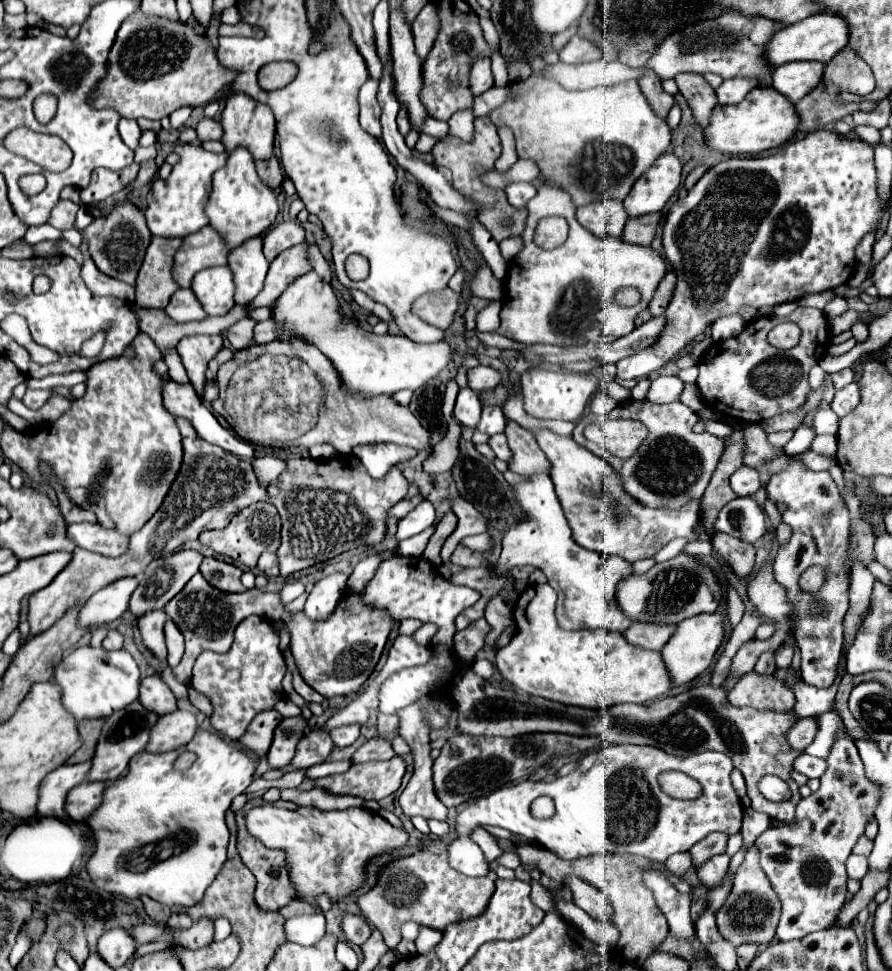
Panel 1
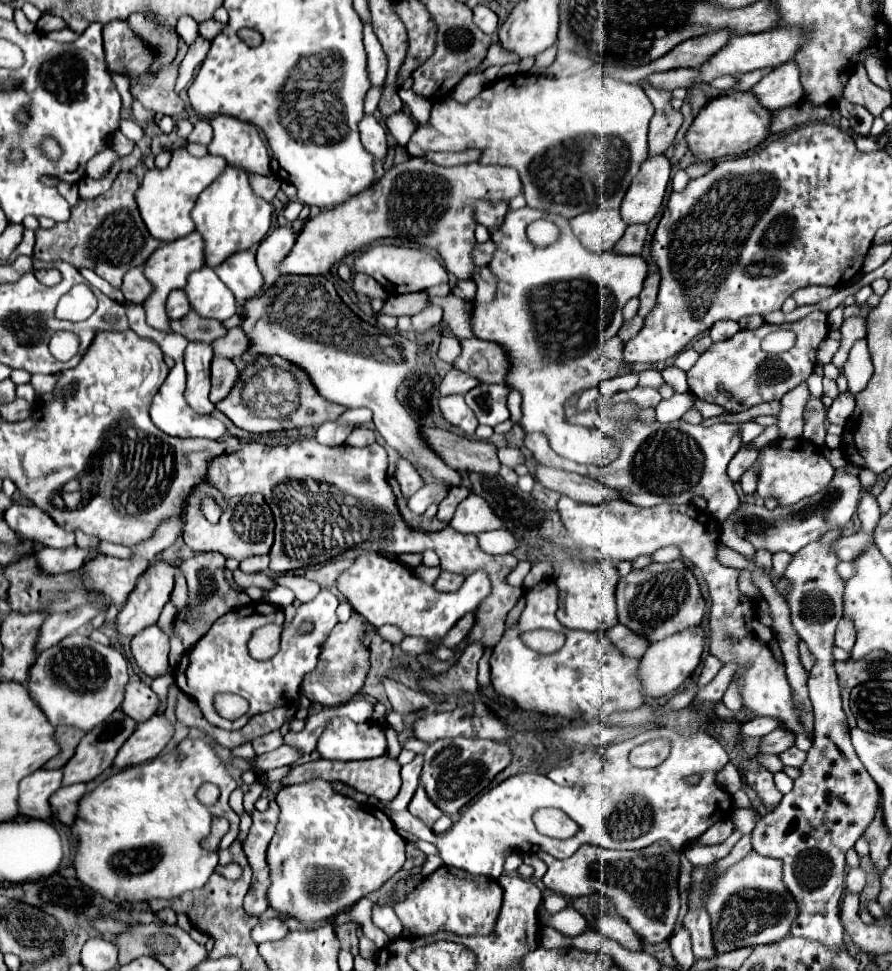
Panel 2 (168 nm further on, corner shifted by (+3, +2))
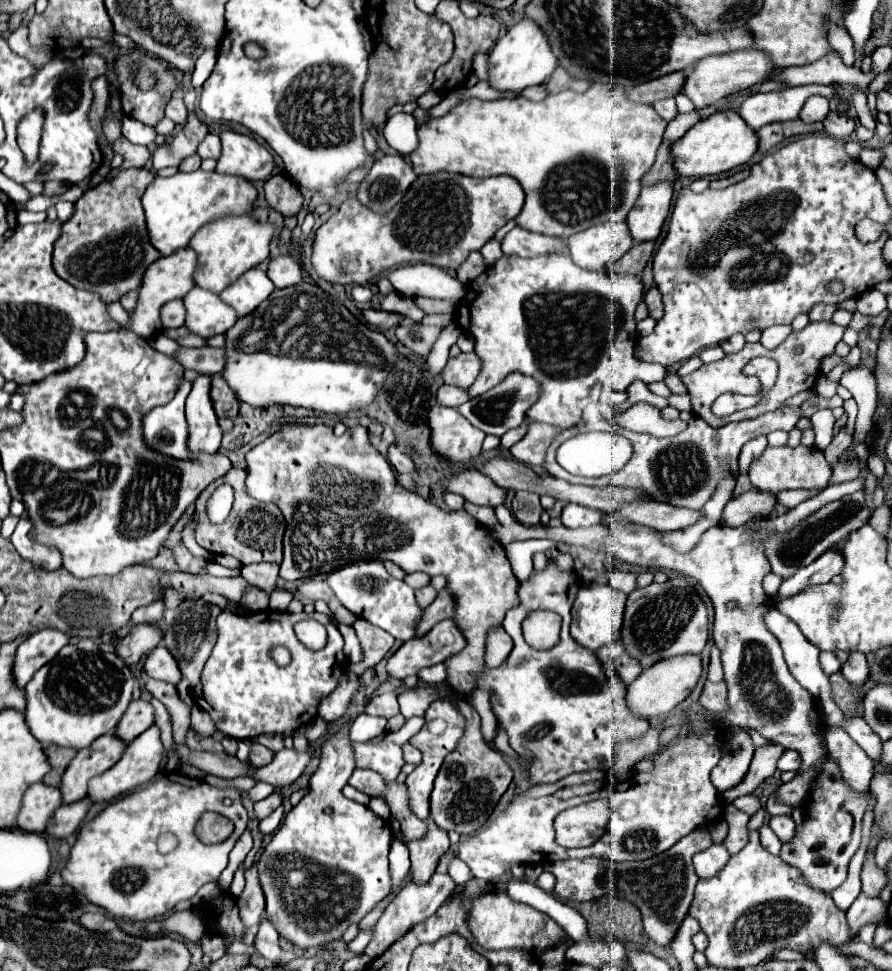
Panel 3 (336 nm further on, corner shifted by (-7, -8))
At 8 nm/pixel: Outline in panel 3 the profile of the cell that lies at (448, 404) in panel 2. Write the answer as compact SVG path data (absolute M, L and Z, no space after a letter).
M433 406L427 414L431 450L449 462L467 464L481 454L485 434L471 426L455 408Z

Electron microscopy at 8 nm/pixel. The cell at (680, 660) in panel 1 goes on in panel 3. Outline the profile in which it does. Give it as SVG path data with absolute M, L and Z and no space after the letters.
M675 656L673 660L661 660L661 664L653 664L653 668L643 670L639 678L627 686L627 706L635 716L641 716L645 720L669 714L679 702L683 702L691 694L701 672L703 666L699 656Z

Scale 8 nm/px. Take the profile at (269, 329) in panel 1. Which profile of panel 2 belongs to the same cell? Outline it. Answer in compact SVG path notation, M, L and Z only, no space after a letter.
M239 326L229 328L227 338L219 338L213 342L215 356L223 356L223 358L239 358L247 352L247 348L249 348L249 338Z

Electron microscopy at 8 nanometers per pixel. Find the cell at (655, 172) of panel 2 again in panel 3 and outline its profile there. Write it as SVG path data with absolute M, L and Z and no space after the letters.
M659 182L641 190L633 210L627 216L627 226L635 242L655 240L661 234L663 222L671 208L671 198L671 182Z

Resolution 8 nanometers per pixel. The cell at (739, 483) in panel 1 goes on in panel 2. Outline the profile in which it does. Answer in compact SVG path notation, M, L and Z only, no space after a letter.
M743 444L741 450L735 454L735 458L729 462L729 468L727 468L727 474L733 482L737 482L741 478L741 474L755 462L757 458L757 450L751 450L751 444Z

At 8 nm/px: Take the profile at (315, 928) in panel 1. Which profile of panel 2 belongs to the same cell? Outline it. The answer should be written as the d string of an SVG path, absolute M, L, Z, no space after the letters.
M269 918L269 920L255 926L253 938L255 938L255 942L261 944L261 942L267 942L267 940L279 940L279 938L287 936L287 932L289 932L289 928L287 928L285 920Z

